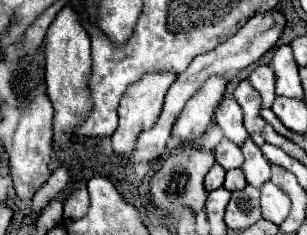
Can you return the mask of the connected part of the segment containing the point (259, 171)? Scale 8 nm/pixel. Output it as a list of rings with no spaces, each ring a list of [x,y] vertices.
[[[247,139],[243,143],[243,155],[245,155],[245,163],[243,163],[243,171],[247,177],[247,183],[253,187],[261,187],[269,181],[271,177],[271,167],[267,163],[267,159],[263,157],[261,149],[253,143],[253,139]]]

